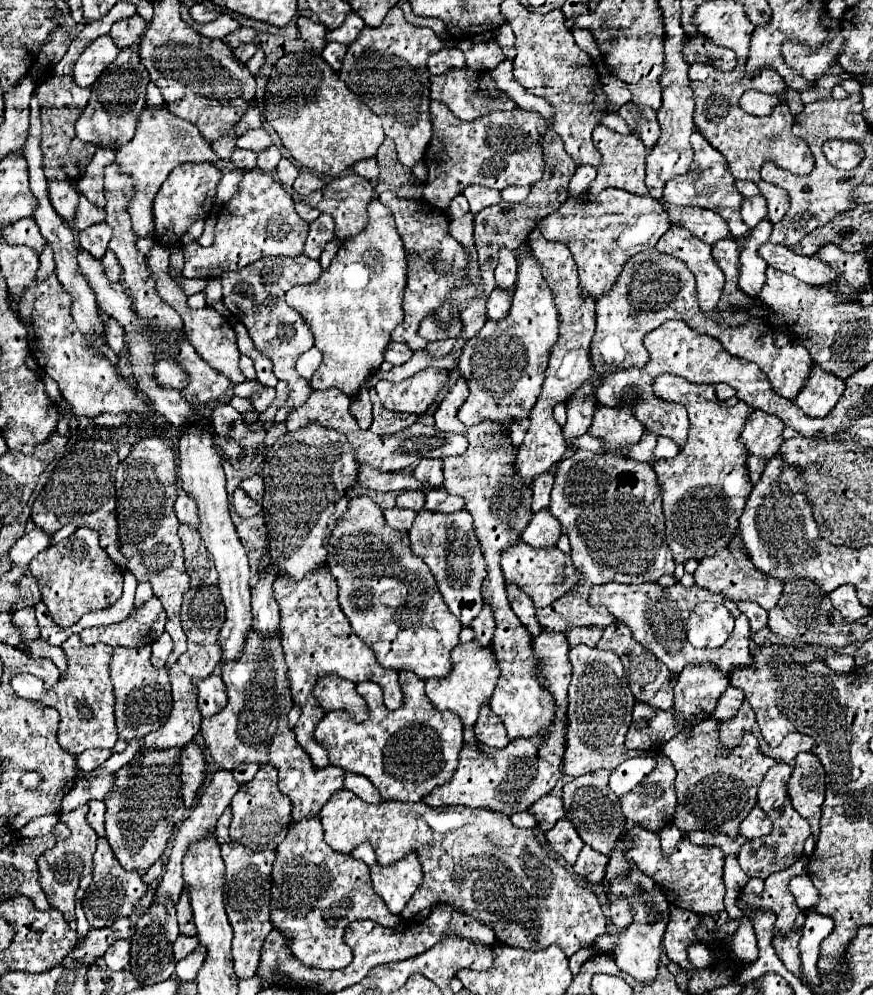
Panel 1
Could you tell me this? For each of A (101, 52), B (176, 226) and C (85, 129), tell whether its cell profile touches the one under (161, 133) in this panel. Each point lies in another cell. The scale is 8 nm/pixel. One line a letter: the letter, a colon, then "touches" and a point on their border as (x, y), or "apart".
A: apart
B: touches (163, 183)
C: touches (135, 129)

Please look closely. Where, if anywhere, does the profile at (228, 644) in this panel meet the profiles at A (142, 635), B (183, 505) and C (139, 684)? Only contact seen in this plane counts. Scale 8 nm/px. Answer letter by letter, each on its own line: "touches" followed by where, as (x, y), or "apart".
A: apart
B: touches (194, 502)
C: apart

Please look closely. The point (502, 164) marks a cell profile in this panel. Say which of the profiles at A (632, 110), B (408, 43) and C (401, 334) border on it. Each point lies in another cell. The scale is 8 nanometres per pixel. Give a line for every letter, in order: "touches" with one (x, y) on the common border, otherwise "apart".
A: apart
B: touches (432, 129)
C: touches (433, 205)

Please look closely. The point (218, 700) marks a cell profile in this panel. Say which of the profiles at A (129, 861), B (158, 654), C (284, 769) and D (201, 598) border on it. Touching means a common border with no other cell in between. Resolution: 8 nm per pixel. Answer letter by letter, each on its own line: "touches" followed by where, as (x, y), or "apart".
A: apart
B: apart
C: touches (225, 694)
D: touches (198, 692)

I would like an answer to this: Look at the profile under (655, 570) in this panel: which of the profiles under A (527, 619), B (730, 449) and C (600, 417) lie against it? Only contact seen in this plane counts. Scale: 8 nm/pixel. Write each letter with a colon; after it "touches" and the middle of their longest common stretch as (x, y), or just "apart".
A: touches (537, 619)
B: touches (663, 514)
C: touches (613, 452)

